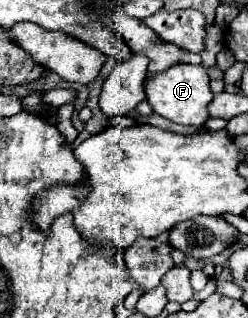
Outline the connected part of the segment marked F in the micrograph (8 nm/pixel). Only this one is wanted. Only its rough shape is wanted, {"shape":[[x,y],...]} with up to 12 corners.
{"shape":[[179,64],[145,84],[153,112],[205,126],[213,100],[203,66]]}

